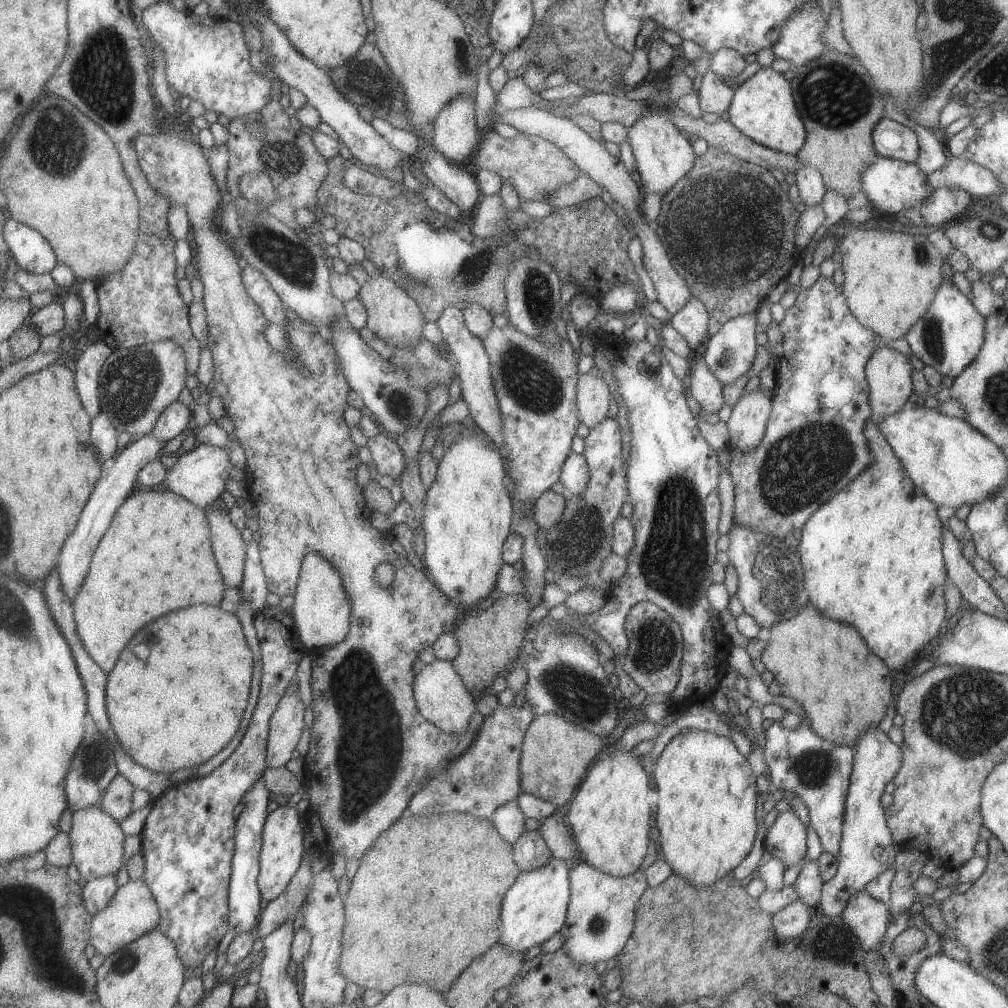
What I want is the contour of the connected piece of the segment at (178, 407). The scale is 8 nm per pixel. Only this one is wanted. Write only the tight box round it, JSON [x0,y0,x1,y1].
[151,400,190,443]

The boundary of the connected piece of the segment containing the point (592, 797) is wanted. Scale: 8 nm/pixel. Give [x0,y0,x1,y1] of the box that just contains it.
[567,748,655,878]

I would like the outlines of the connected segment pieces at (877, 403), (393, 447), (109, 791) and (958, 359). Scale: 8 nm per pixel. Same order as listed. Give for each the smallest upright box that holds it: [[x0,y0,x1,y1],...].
[[865,342,914,420],[365,434,406,481],[99,774,134,823],[905,280,985,379]]

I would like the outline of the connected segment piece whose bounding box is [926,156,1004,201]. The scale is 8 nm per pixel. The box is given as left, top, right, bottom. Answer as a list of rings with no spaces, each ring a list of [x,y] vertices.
[[[951,156],[940,170],[927,174],[926,182],[932,189],[940,188],[940,186],[962,188],[976,201],[982,197],[990,198],[1004,192],[1000,180],[996,180],[992,172],[970,160]]]

